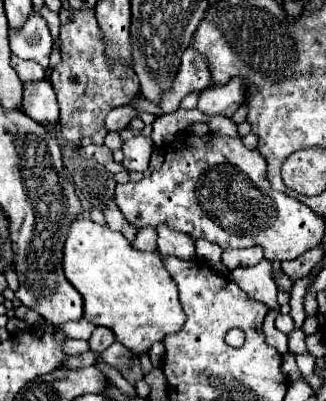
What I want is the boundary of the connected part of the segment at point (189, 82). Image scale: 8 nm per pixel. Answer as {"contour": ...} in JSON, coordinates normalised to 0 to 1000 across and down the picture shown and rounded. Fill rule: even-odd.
{"contour":[[[580,115],[561,130],[555,170],[531,204],[531,219],[494,239],[488,254],[494,274],[500,279],[549,274],[549,259],[574,234],[586,234],[592,224],[629,224],[641,204],[647,204],[647,185],[635,155],[617,145],[617,135],[604,135],[604,125],[592,125],[592,115]]]}

